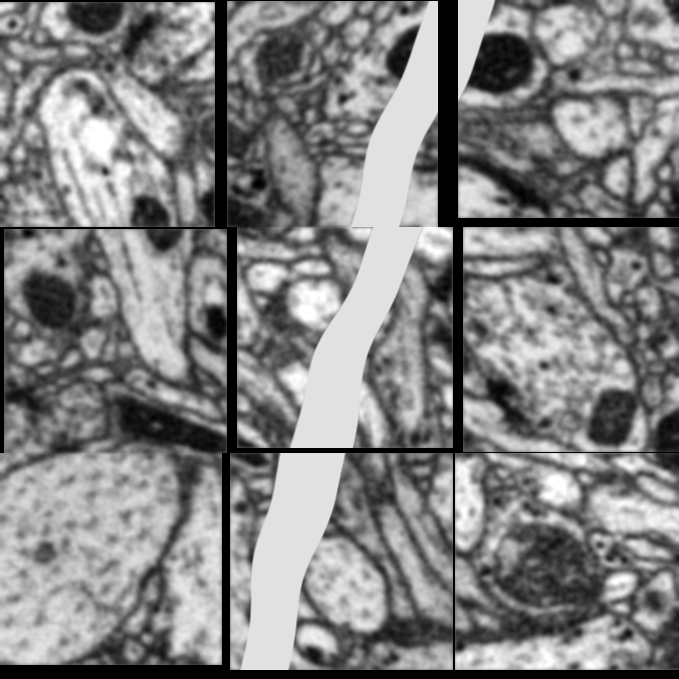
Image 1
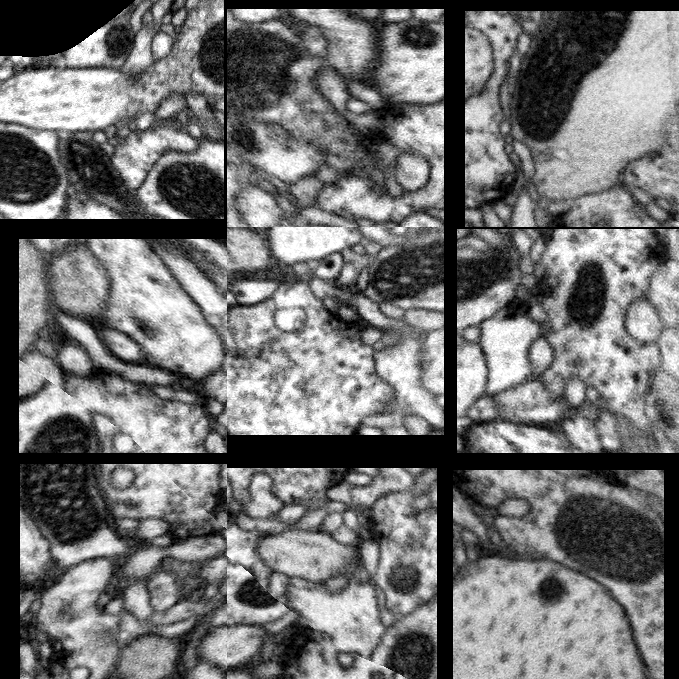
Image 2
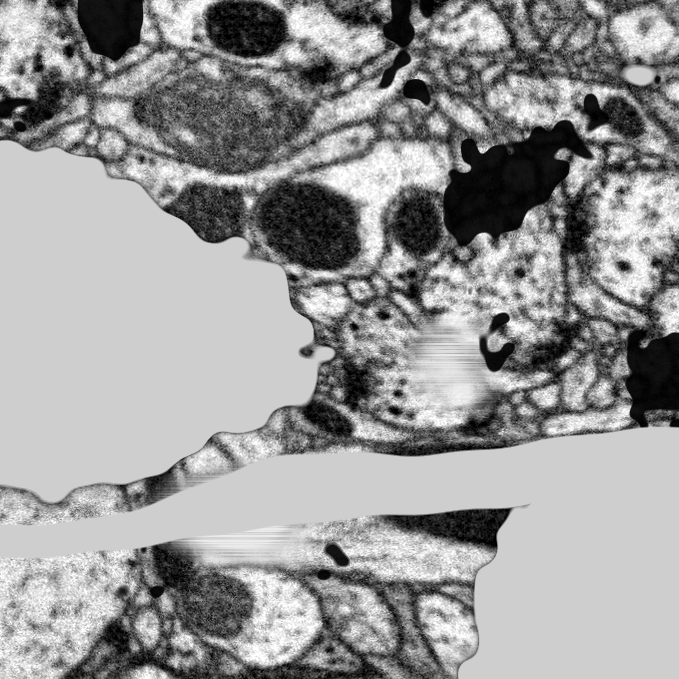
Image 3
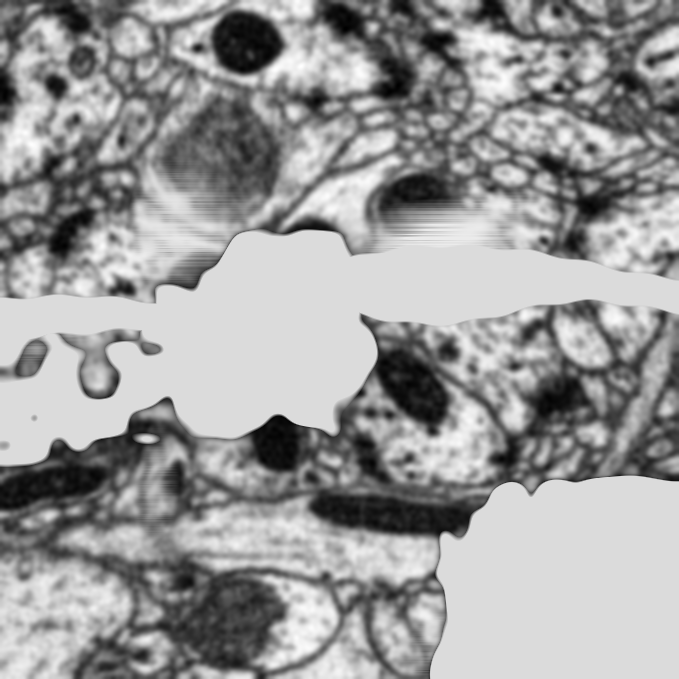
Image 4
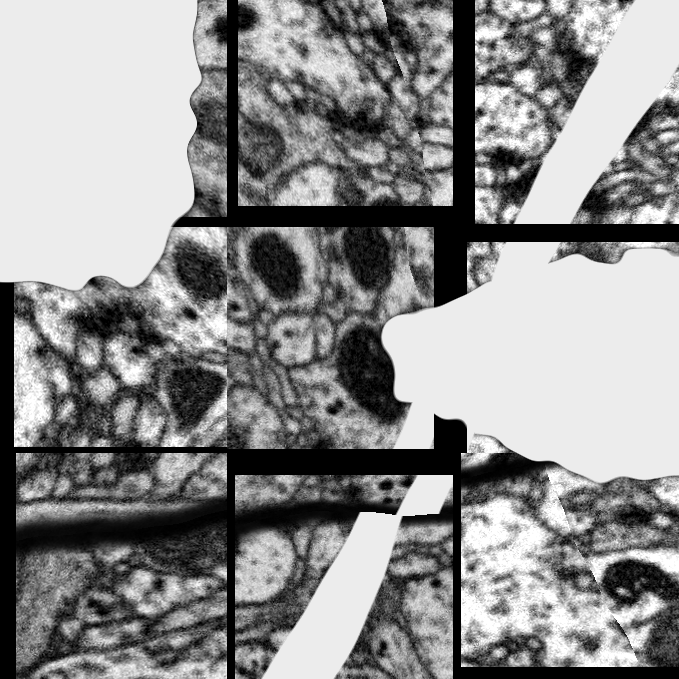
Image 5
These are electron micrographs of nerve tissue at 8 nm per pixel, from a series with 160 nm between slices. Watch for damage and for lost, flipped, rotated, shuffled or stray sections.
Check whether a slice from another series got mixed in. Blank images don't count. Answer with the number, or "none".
2

